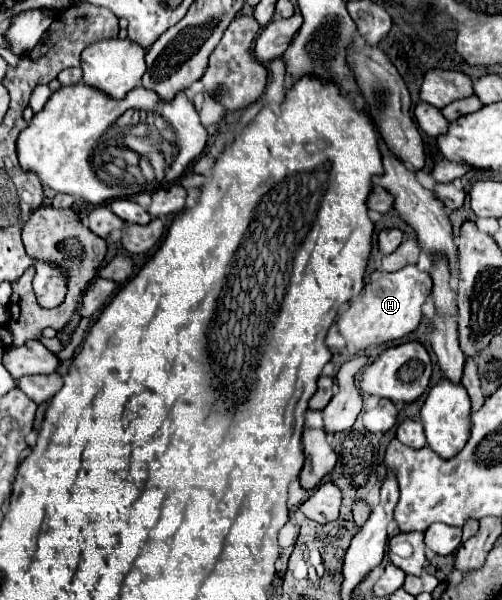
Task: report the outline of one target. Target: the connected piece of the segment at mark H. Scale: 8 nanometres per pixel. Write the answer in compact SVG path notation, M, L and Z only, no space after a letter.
M414 265L402 267L400 271L372 271L370 281L366 283L358 301L352 301L350 307L338 315L338 331L348 345L364 351L370 345L390 343L412 333L422 317L422 305L432 293L432 279L428 273L418 271Z

